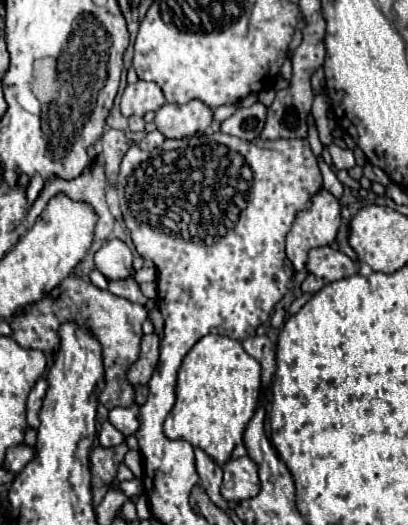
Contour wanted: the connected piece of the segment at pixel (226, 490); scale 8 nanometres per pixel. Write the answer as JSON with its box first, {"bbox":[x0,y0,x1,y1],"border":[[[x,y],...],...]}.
{"bbox":[220,458,260,502],"border":[[[236,458],[228,460],[224,466],[224,480],[220,486],[220,494],[228,502],[240,502],[256,496],[260,492],[260,480],[258,480],[258,468],[256,464],[248,458]]]}

